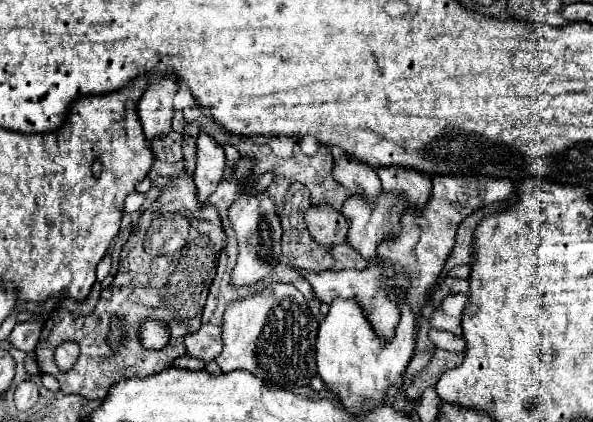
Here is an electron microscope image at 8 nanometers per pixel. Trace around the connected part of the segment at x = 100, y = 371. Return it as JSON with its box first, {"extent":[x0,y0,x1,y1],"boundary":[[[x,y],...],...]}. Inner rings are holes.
{"extent":[34,171,228,399],"boundary":[[[182,171],[176,179],[172,179],[162,189],[160,197],[152,203],[152,207],[148,207],[138,217],[138,223],[132,229],[132,235],[128,237],[128,241],[124,243],[124,247],[120,251],[120,269],[118,269],[112,285],[102,289],[96,309],[86,317],[74,315],[66,307],[58,307],[48,315],[48,319],[42,327],[40,341],[34,351],[36,351],[36,361],[40,365],[40,371],[54,375],[60,383],[62,393],[78,393],[78,395],[84,395],[86,399],[104,399],[108,395],[110,387],[114,383],[118,383],[120,379],[154,375],[158,371],[164,371],[166,367],[170,367],[176,357],[182,357],[186,353],[184,337],[198,331],[198,327],[200,327],[208,289],[216,277],[218,257],[220,257],[222,247],[228,241],[226,233],[222,229],[222,221],[218,219],[216,211],[212,209],[212,215],[208,215],[206,211],[210,211],[210,209],[206,209],[206,205],[202,205],[198,201],[196,185],[194,185],[192,177],[188,175],[188,171]],[[146,317],[160,319],[170,327],[172,337],[170,337],[170,343],[166,349],[148,351],[140,345],[138,329],[140,329],[140,321]],[[64,341],[76,341],[80,345],[80,357],[70,371],[60,371],[54,363],[56,345],[60,345]]]}

